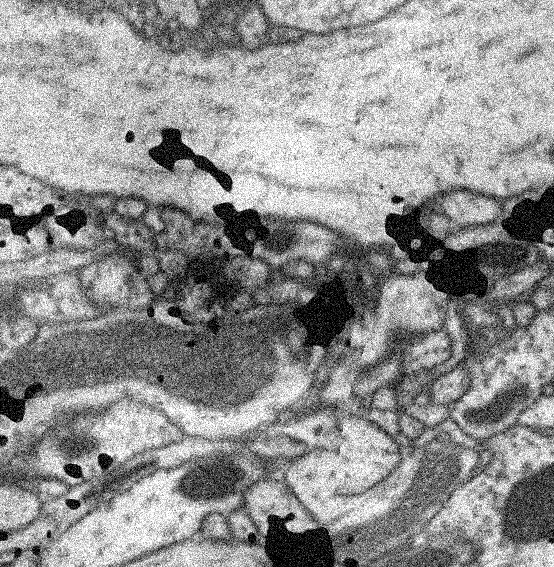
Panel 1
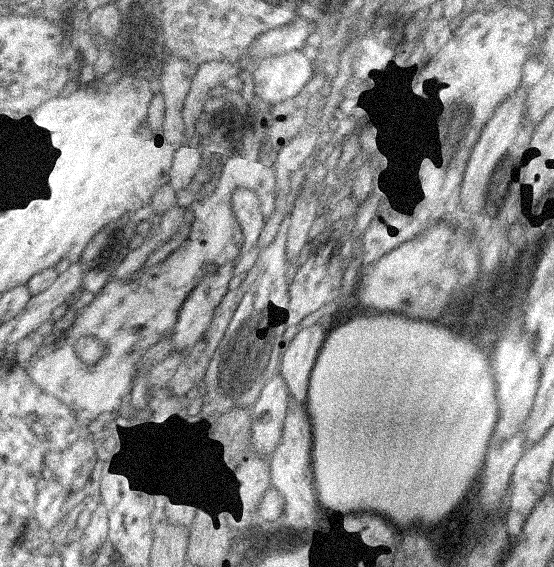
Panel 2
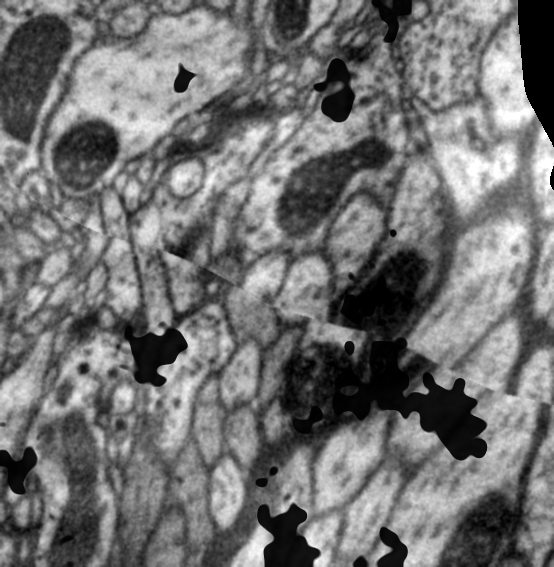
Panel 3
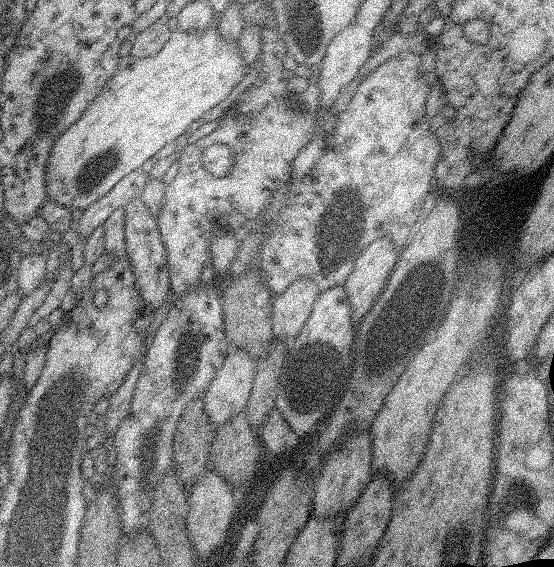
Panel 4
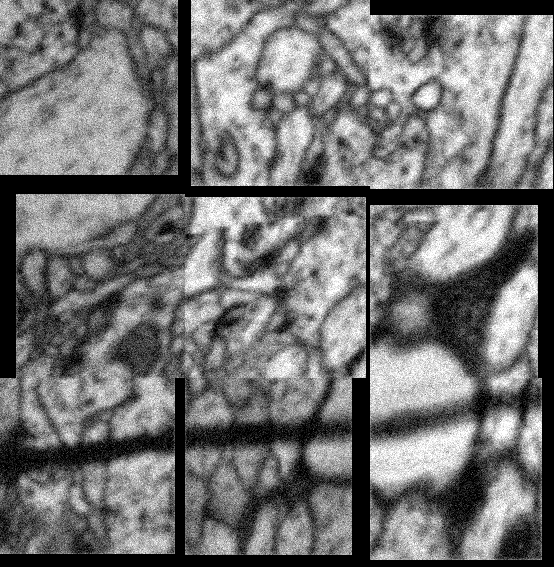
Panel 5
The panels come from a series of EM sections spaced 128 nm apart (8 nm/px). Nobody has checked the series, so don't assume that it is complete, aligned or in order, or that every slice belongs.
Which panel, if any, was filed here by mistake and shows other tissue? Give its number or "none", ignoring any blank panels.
1

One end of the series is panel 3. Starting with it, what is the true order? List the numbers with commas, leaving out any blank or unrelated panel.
3, 4, 5, 2

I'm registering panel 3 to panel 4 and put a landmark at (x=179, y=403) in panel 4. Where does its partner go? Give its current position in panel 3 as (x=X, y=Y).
(x=188, y=407)

